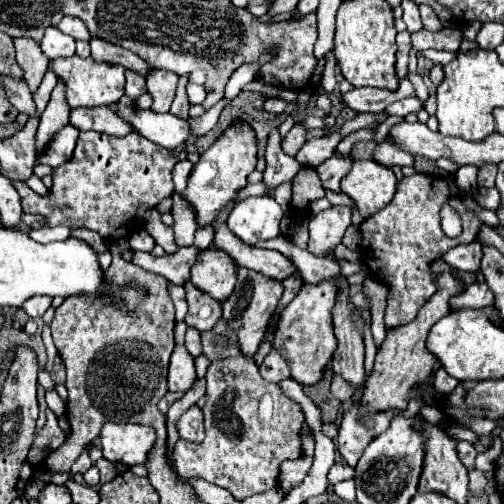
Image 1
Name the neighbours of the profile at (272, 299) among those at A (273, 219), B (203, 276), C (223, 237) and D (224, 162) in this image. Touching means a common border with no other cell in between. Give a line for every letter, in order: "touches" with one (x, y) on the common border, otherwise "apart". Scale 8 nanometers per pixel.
A: apart
B: touches (234, 285)
C: touches (259, 273)
D: apart

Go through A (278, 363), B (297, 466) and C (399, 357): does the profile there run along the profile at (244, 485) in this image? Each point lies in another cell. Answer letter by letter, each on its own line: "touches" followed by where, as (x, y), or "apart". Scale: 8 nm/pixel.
A: touches (264, 379)
B: touches (281, 464)
C: apart

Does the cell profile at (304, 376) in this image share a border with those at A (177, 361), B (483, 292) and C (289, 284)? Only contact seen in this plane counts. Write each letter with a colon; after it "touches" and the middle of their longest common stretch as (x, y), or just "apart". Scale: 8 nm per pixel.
A: apart
B: apart
C: touches (292, 299)

